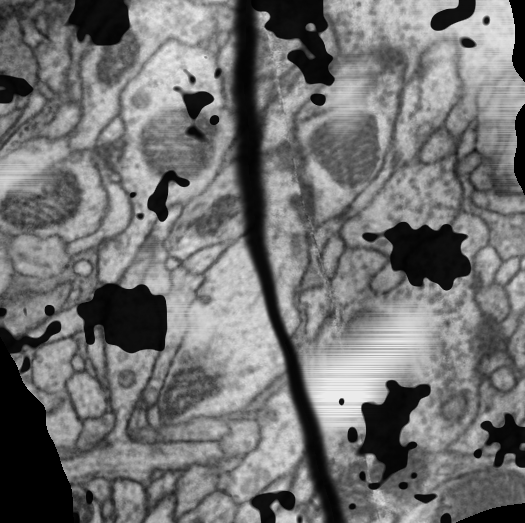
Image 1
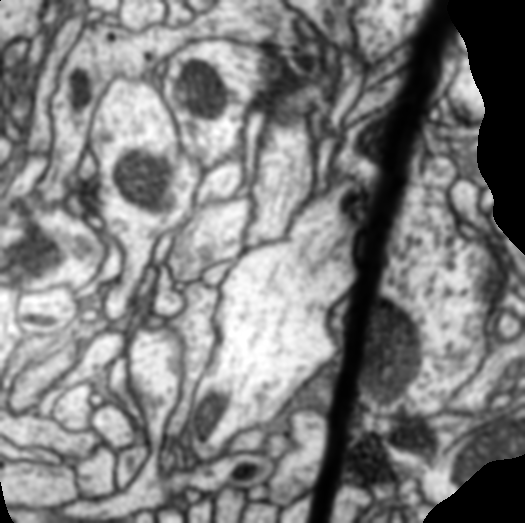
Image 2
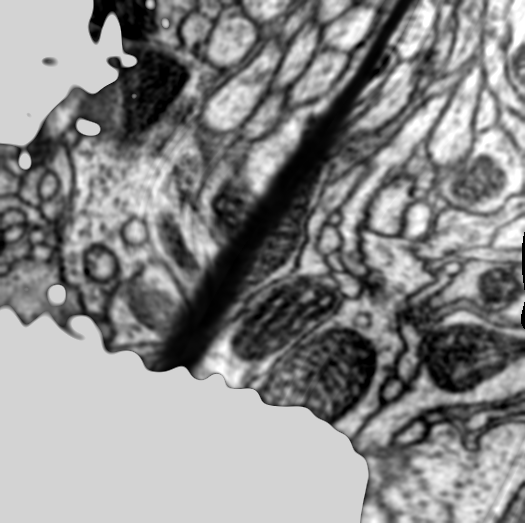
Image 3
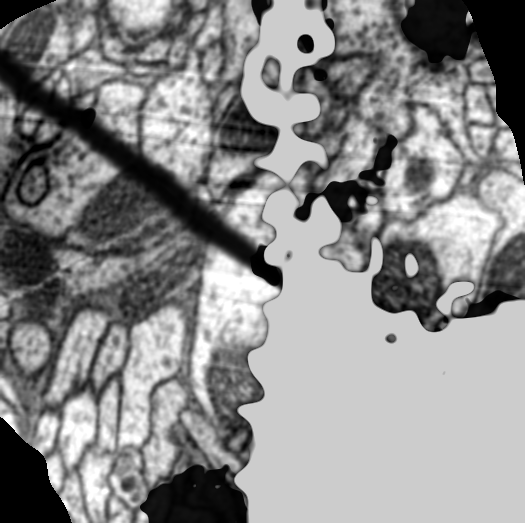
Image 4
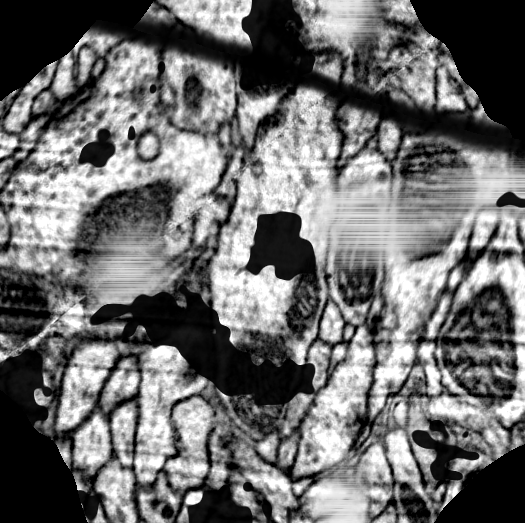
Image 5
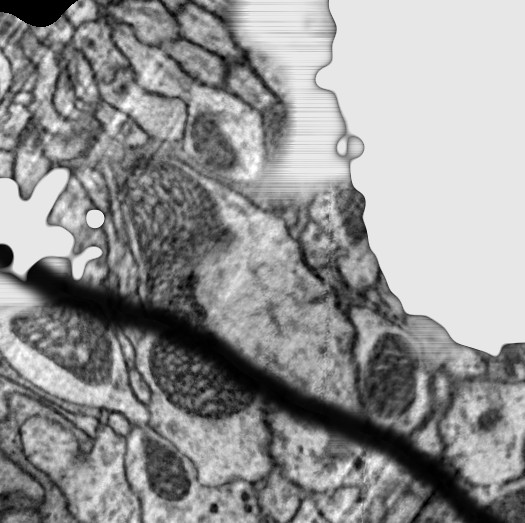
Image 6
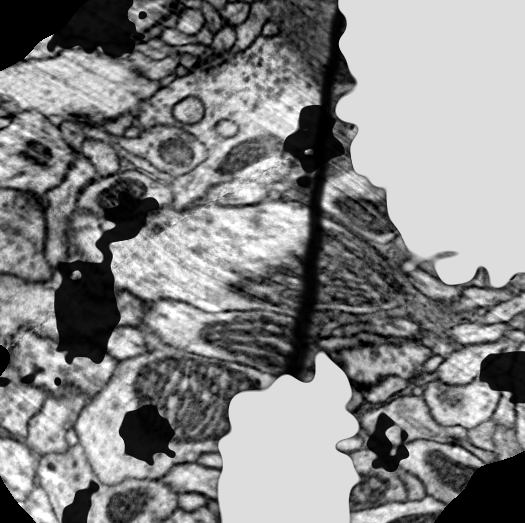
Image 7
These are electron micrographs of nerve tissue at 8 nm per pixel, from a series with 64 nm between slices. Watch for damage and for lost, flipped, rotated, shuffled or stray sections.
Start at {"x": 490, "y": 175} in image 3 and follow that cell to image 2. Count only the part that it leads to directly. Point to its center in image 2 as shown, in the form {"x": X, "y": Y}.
{"x": 95, "y": 479}

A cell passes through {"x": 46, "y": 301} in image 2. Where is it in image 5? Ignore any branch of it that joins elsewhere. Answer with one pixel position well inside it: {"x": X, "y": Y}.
{"x": 445, "y": 407}

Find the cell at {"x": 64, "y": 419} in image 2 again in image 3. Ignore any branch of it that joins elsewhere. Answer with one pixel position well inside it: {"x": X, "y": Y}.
{"x": 461, "y": 230}

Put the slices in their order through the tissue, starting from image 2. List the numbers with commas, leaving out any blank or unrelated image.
2, 1, 4, 5, 6, 7, 3

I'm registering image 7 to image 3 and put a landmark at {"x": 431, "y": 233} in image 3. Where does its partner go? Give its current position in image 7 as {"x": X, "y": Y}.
{"x": 379, "y": 404}

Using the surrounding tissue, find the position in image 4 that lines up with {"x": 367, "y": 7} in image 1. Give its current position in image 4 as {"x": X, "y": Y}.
{"x": 359, "y": 12}

